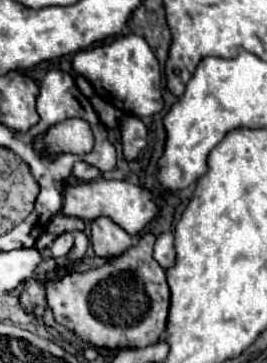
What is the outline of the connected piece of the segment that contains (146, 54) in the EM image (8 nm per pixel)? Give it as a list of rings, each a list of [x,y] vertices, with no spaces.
[[[126,35],[112,41],[110,45],[98,45],[74,55],[72,67],[76,73],[84,75],[96,93],[120,111],[136,117],[148,117],[162,109],[164,101],[160,95],[160,65],[152,49],[140,35]]]

